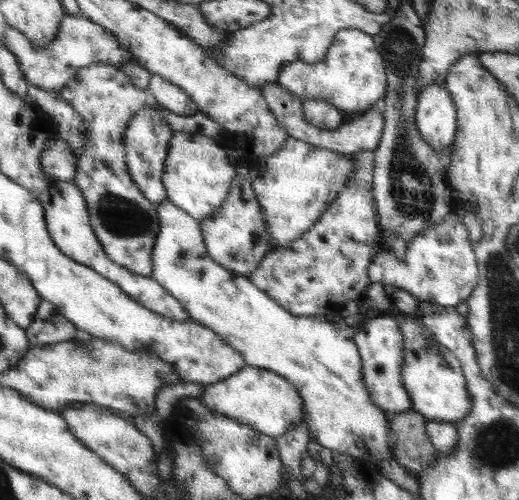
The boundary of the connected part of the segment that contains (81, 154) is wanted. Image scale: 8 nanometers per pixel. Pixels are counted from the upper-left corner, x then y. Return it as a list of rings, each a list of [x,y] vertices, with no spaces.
[[[94,63],[80,67],[78,72],[59,90],[82,121],[86,123],[86,146],[76,150],[77,172],[71,181],[83,192],[90,225],[110,260],[128,270],[150,277],[152,251],[160,228],[156,206],[143,196],[132,181],[125,159],[124,136],[134,114],[144,107],[154,107],[162,112],[168,127],[173,131],[188,131],[212,138],[222,145],[226,133],[222,125],[204,113],[180,116],[160,107],[158,100],[147,89],[132,84],[130,77],[119,67],[106,63]]]

